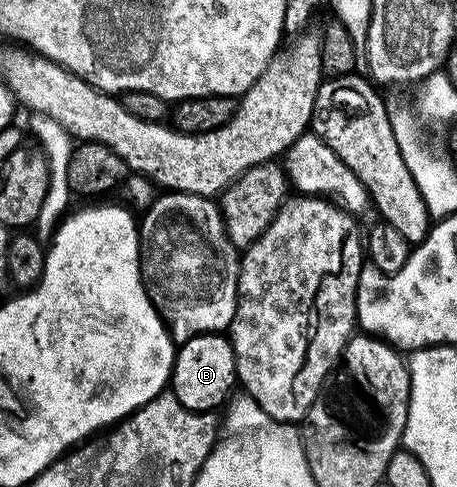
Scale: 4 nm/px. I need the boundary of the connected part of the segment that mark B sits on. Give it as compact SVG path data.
M220 333L200 334L176 349L170 375L171 392L188 410L201 413L214 411L215 406L228 399L227 394L236 382L236 358L228 337Z

